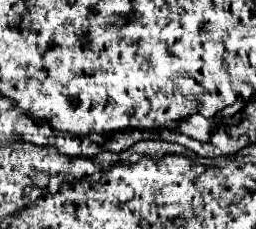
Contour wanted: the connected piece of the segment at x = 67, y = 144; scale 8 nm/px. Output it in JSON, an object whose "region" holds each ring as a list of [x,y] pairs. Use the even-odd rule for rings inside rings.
{"region":[[[63,135],[63,137],[53,137],[53,145],[59,147],[63,153],[67,155],[75,155],[75,157],[81,157],[81,141],[75,143],[73,147],[73,137],[71,135]]]}

